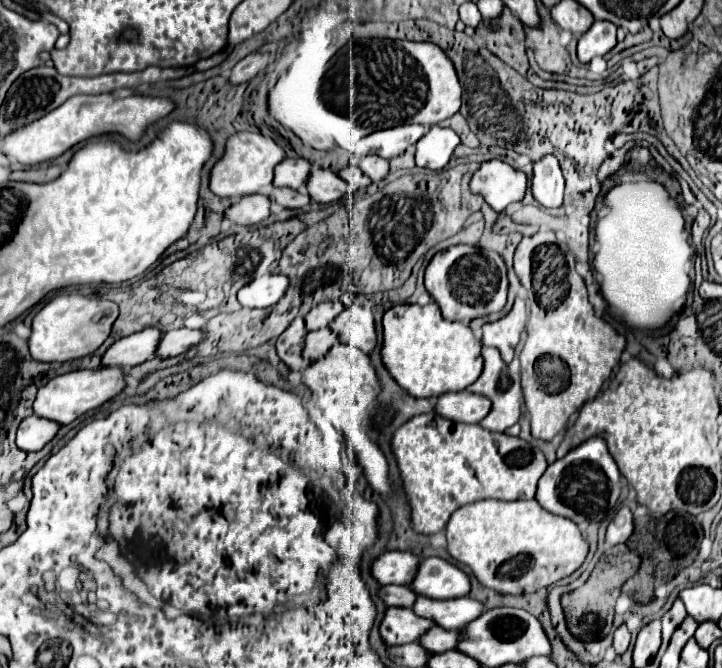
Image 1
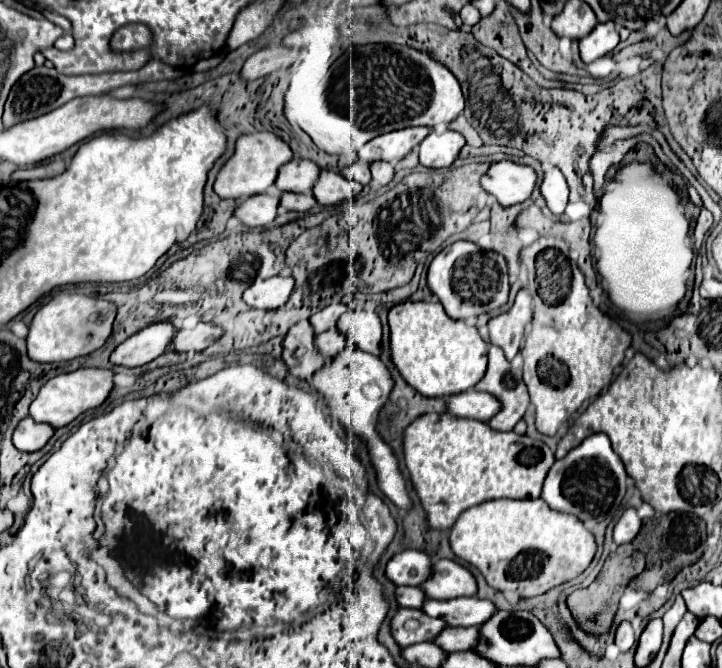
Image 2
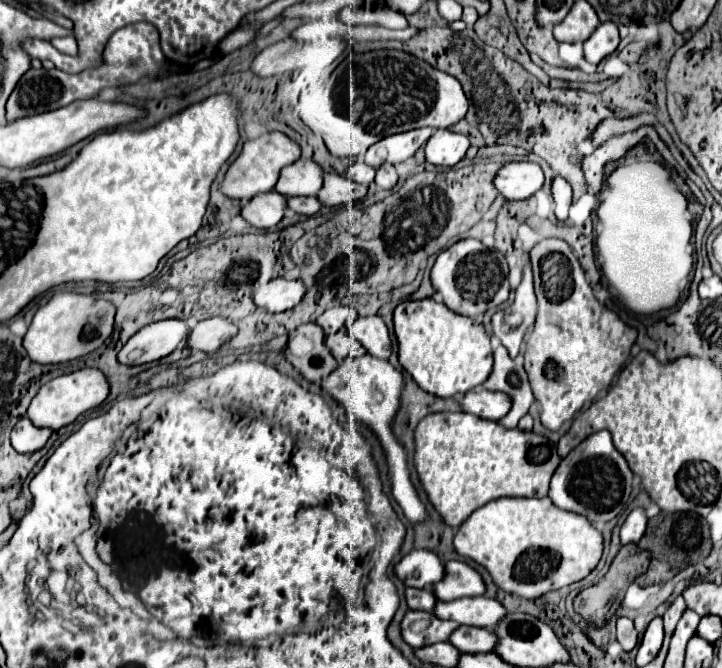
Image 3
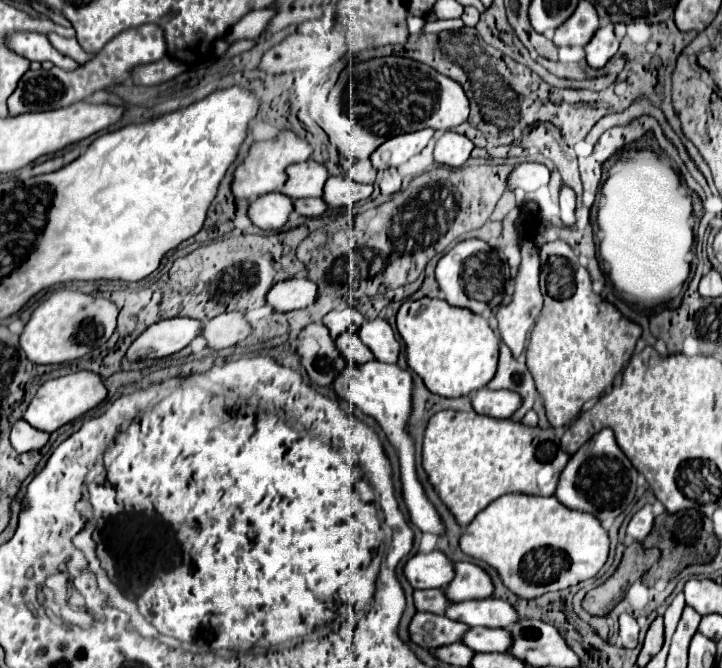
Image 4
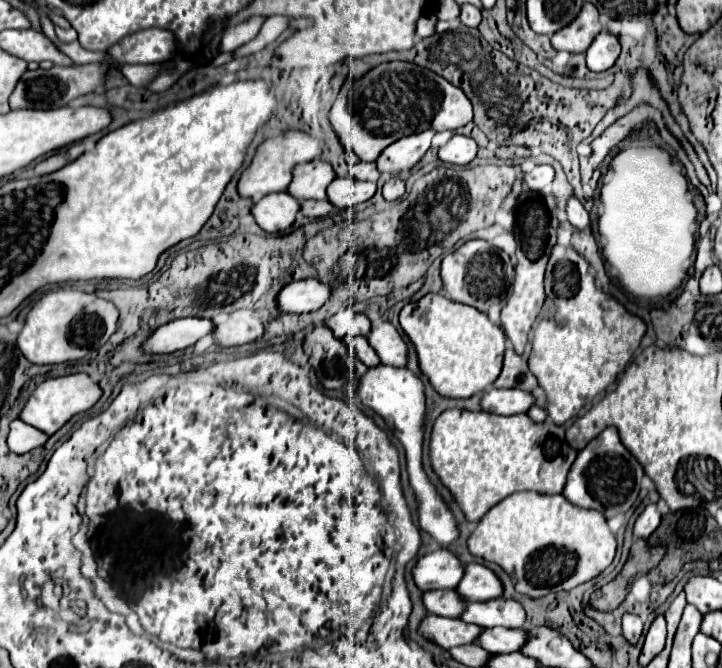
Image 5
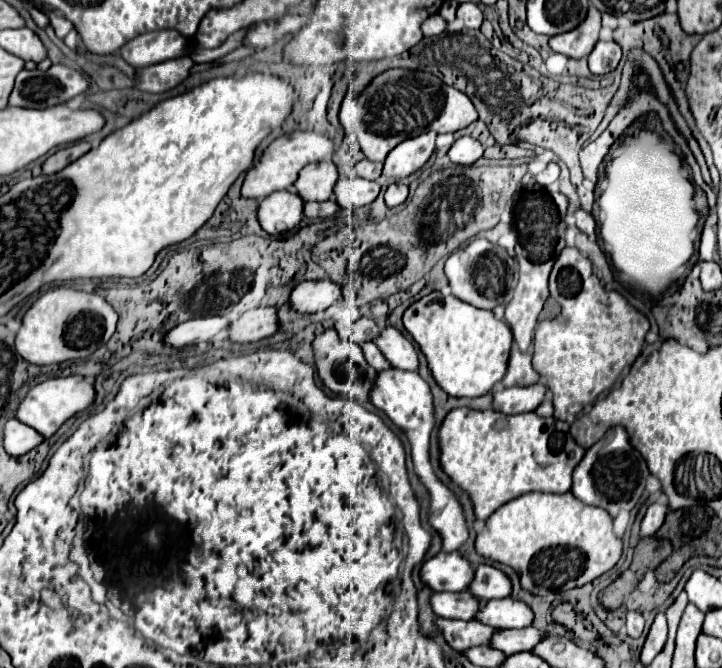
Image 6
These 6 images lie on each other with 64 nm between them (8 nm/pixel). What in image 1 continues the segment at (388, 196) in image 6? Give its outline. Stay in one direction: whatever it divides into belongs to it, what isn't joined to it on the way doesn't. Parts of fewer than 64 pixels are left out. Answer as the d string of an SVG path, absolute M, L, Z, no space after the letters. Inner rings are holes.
M374 154L374 156L364 156L364 158L360 158L358 166L360 166L360 170L362 170L366 176L370 176L374 182L378 182L378 180L382 180L382 178L388 176L388 160L384 160L384 158L376 156L376 154Z

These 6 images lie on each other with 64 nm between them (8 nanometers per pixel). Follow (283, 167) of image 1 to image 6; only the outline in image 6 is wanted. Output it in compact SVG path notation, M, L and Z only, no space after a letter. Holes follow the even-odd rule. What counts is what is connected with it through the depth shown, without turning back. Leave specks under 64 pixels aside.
M322 160L322 162L314 162L314 164L306 164L292 190L304 200L304 202L324 202L328 198L332 198L332 188L338 180L338 168L332 160Z

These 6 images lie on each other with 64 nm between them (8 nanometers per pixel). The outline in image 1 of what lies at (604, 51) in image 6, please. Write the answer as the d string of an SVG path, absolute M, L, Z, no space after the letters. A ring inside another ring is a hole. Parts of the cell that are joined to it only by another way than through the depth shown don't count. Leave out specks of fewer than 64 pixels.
M596 20L578 40L578 60L590 62L594 56L604 56L616 46L616 26L606 20Z

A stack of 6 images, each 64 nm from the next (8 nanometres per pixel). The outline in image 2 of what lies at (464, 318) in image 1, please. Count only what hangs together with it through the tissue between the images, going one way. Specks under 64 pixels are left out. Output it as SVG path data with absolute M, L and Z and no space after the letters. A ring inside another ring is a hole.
M460 240L460 242L454 242L452 246L446 246L430 262L428 288L434 296L438 296L448 316L452 316L454 320L468 320L488 312L488 304L498 292L500 276L502 272L500 272L500 262L496 254L484 252L474 242Z

